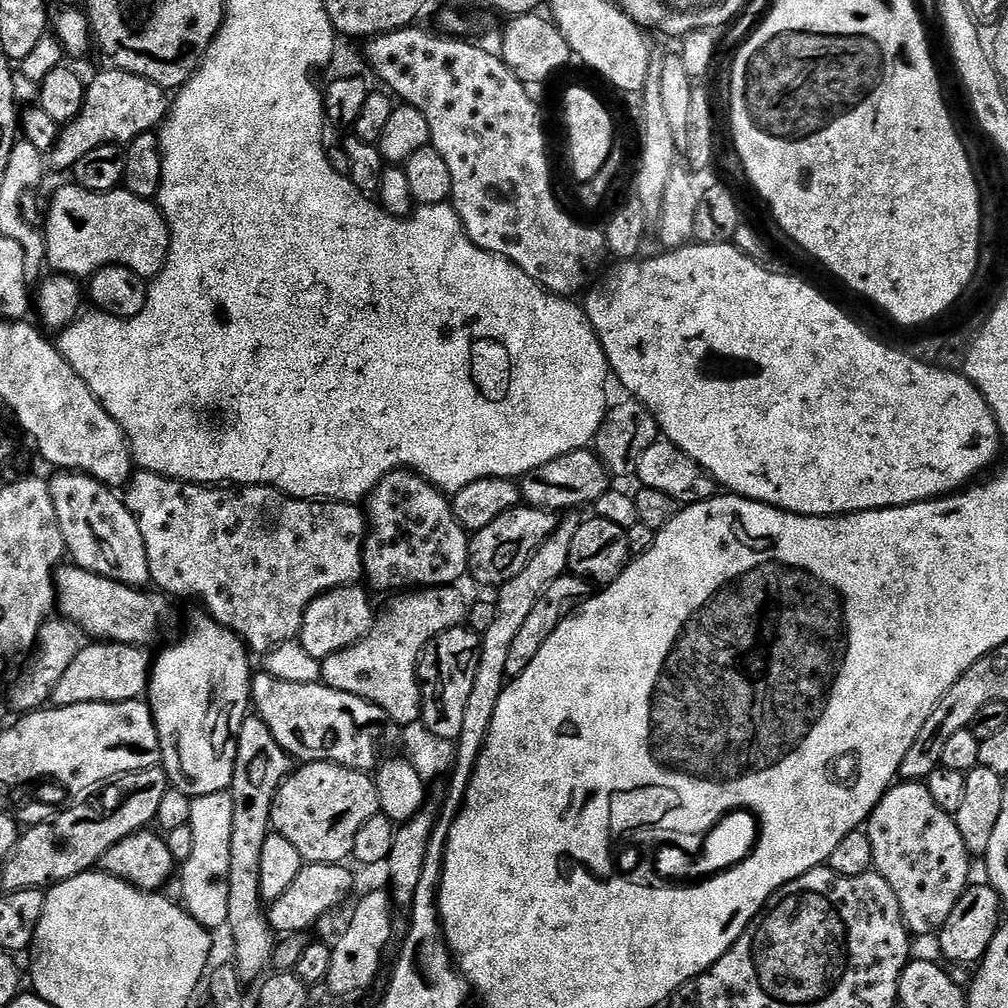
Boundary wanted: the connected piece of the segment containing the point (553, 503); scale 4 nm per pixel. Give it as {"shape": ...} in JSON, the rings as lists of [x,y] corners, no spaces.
{"shape":[[[581,450],[562,454],[554,458],[554,462],[546,462],[546,466],[538,466],[538,470],[530,470],[519,477],[518,487],[520,499],[527,507],[544,508],[548,512],[568,514],[573,510],[580,510],[583,504],[595,505],[602,494],[610,490],[610,473],[604,467],[599,456],[592,450]]]}

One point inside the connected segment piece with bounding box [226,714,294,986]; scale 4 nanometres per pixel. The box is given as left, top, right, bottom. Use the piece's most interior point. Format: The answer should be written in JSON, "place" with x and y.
{"place":[260,766]}

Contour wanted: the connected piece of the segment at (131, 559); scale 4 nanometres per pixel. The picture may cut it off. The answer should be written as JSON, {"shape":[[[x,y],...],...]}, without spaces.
{"shape":[[[63,470],[57,471],[55,475],[48,480],[50,498],[67,555],[76,567],[128,588],[143,589],[150,580],[146,546],[127,503],[121,497],[119,500],[113,489],[92,476]]]}

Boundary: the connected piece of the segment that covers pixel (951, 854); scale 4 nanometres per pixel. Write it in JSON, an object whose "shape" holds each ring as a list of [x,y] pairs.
{"shape":[[[897,782],[889,788],[868,817],[866,831],[874,850],[873,869],[879,876],[886,878],[886,882],[890,882],[890,890],[894,890],[894,895],[898,897],[898,906],[902,906],[909,933],[916,938],[935,937],[970,886],[968,871],[973,861],[966,850],[966,842],[962,842],[962,834],[958,834],[953,813],[938,810],[938,802],[930,798],[927,783]]]}

